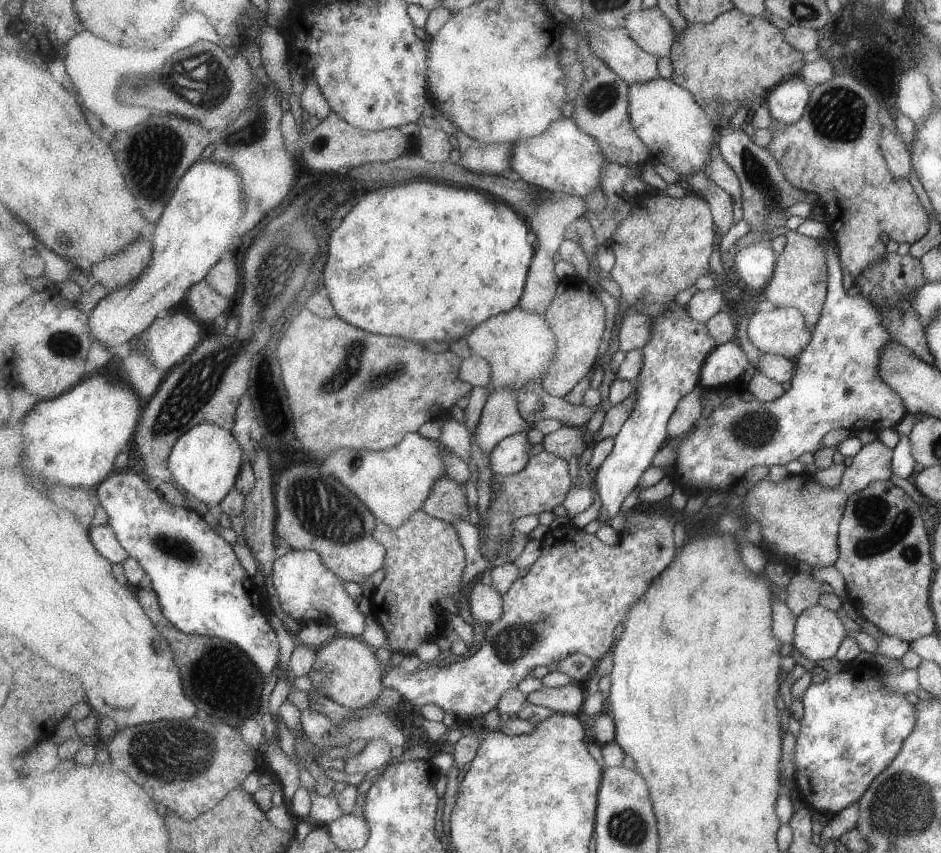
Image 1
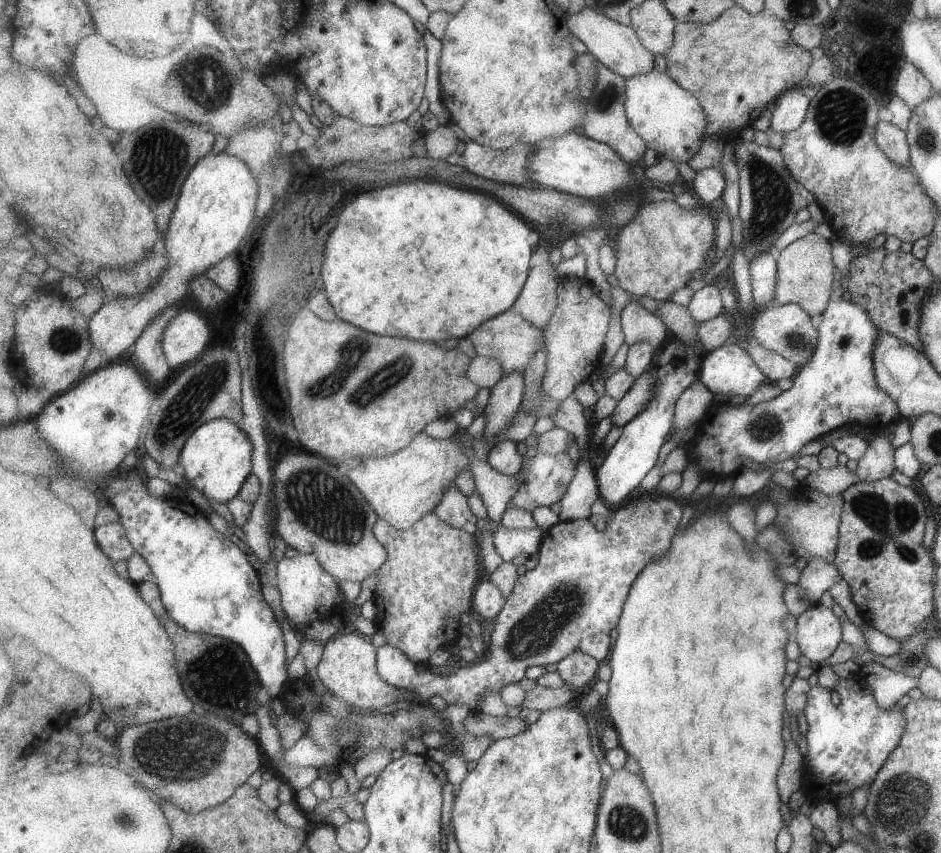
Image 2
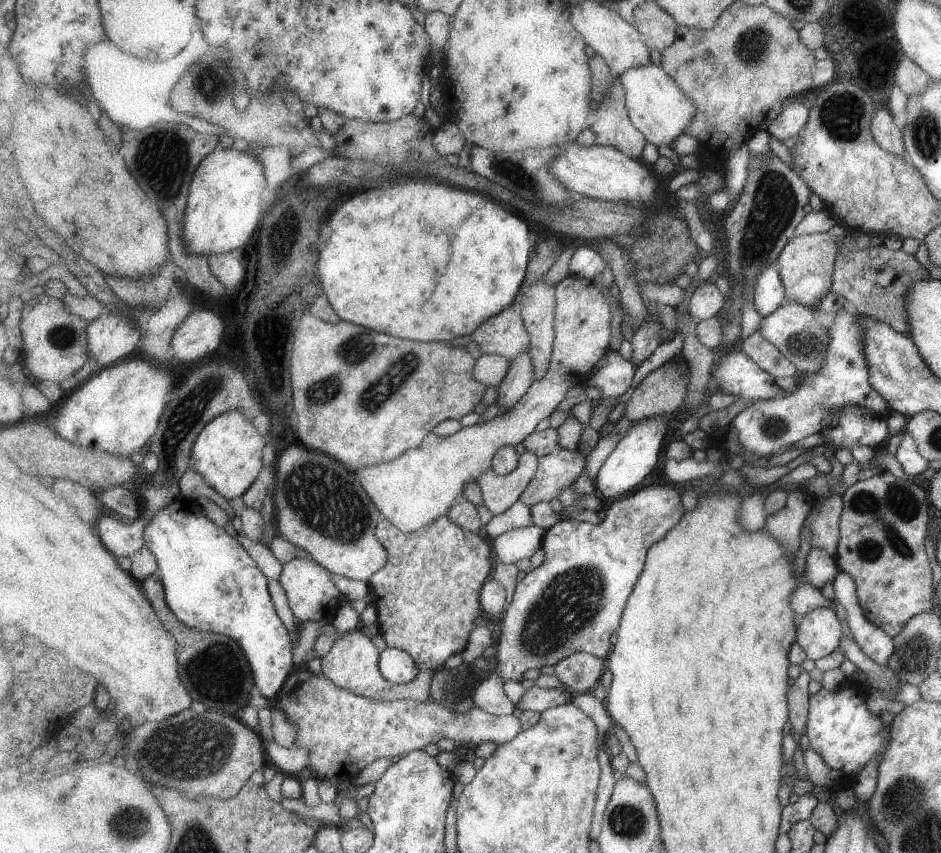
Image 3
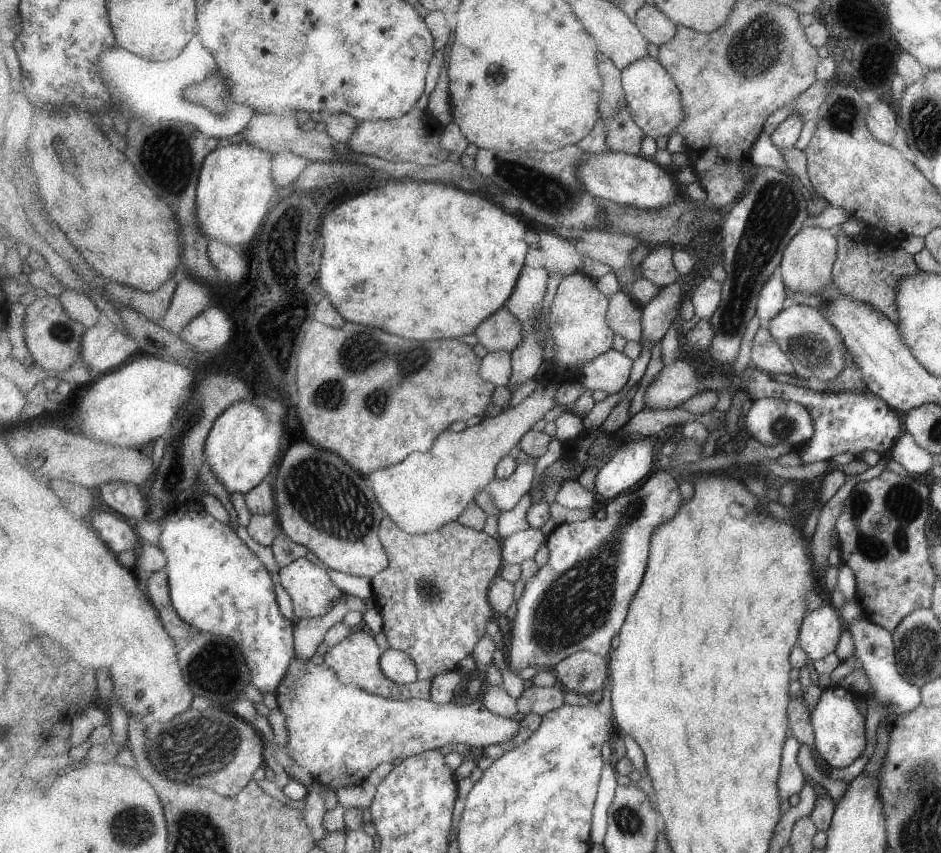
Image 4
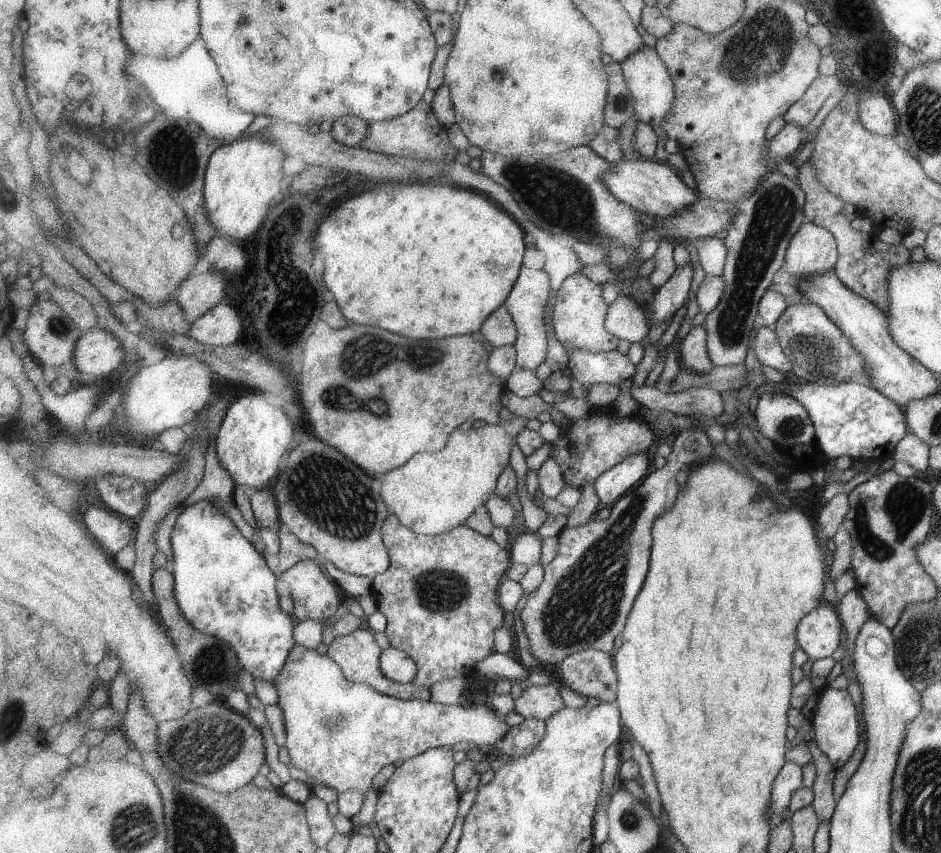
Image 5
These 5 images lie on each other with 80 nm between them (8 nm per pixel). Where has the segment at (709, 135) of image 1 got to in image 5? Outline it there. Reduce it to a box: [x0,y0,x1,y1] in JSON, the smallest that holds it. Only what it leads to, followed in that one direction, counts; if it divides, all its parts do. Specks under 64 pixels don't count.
[622,45,676,126]

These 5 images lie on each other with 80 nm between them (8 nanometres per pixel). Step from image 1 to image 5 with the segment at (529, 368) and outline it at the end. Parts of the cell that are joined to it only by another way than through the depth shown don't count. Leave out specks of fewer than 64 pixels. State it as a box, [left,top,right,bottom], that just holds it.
[481,304,519,349]

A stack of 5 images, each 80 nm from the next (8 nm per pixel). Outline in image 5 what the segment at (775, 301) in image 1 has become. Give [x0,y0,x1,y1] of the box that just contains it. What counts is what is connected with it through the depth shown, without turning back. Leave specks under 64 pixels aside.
[783,221,838,280]

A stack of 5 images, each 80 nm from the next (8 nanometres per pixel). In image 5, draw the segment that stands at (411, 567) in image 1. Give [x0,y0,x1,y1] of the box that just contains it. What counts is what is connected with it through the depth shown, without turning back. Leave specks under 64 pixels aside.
[372,513,512,689]

